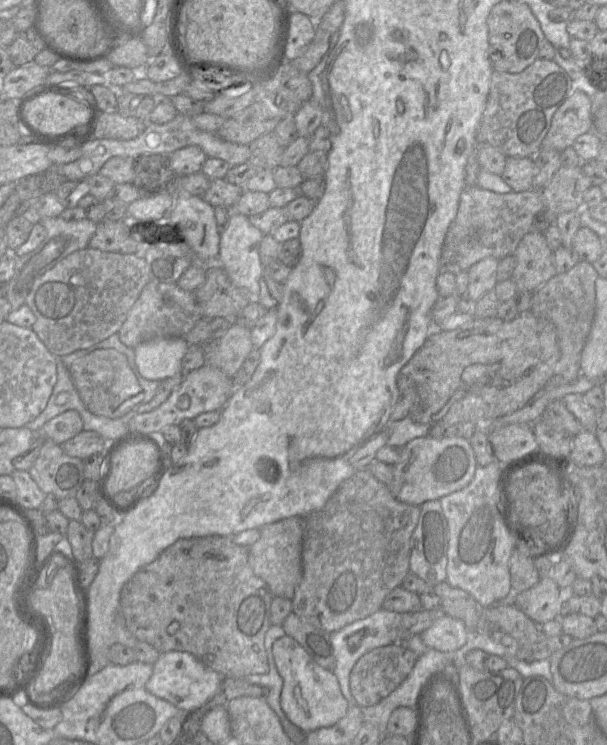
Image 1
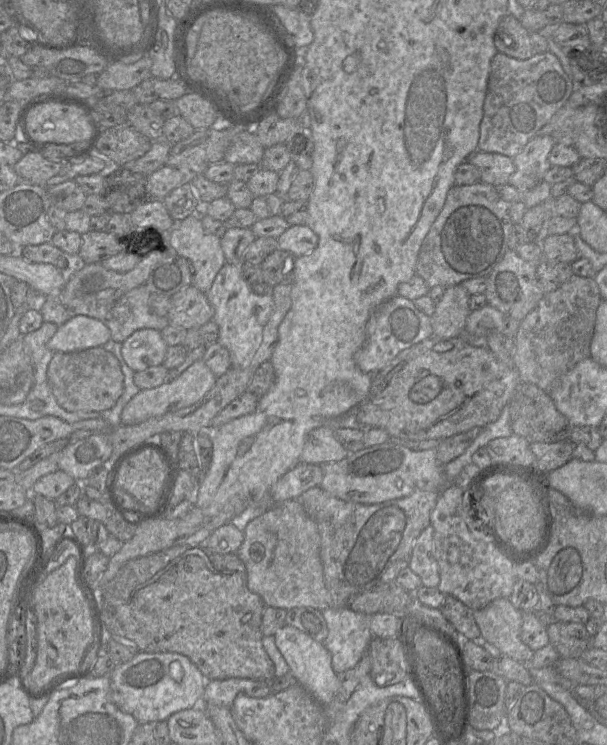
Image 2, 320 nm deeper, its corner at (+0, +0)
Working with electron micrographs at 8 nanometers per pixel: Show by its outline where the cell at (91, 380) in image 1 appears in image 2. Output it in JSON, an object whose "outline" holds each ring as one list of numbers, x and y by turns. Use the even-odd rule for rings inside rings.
{"outline":[[103,347,54,352,48,365,47,380,58,404,71,412,108,410,115,405,124,388,124,375,118,359]]}

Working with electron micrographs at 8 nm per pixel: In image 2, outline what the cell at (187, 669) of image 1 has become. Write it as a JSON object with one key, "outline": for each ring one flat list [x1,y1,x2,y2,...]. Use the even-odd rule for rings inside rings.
{"outline":[[139,651,129,662,119,664,110,674,111,700,123,712,132,715,138,723,166,721,172,714,198,706,203,701,207,680,192,661,176,652]]}

